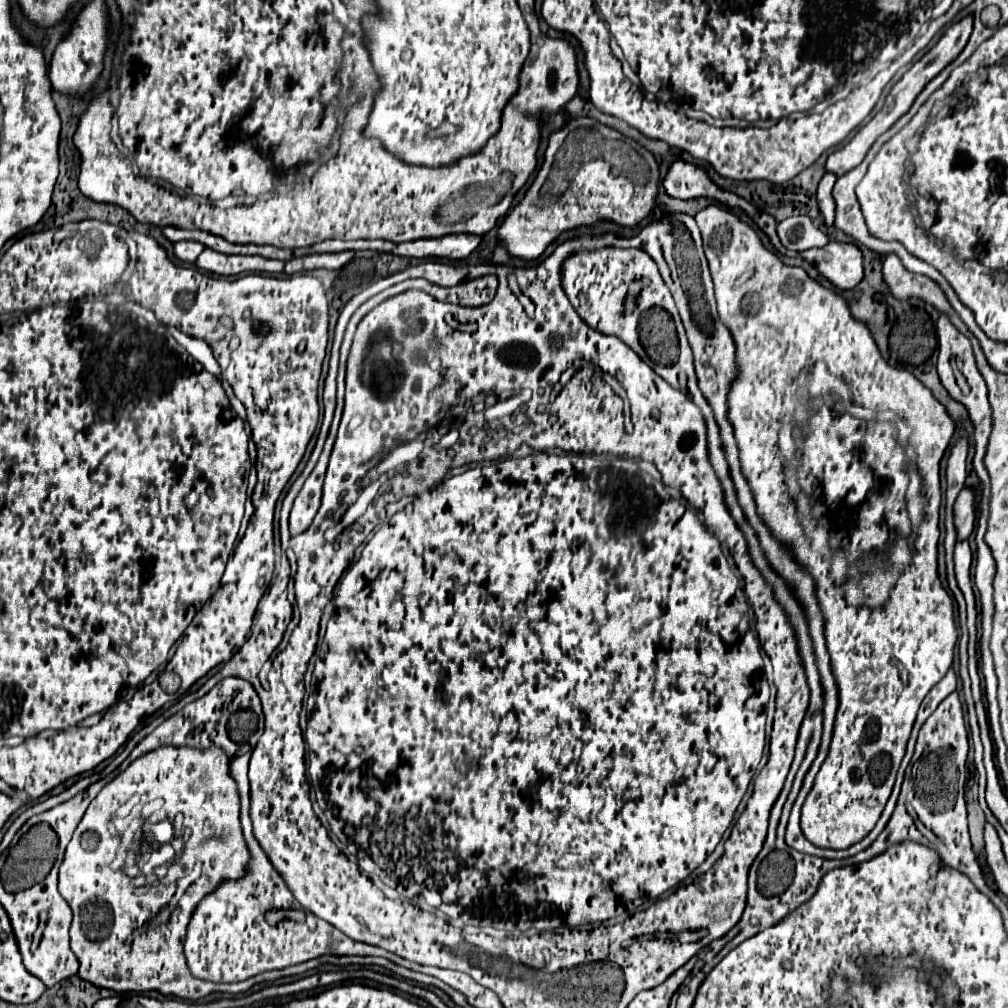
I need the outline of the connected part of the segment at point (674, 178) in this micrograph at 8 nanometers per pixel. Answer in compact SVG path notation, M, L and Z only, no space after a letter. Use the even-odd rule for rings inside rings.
M672 163L664 179L664 189L674 199L696 199L696 193L707 193L707 197L726 205L724 191L708 179L702 169L692 163Z

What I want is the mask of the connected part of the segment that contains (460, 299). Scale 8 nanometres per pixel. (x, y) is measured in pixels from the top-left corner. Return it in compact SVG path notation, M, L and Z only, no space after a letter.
M488 275L488 277L480 277L480 279L474 279L474 281L468 281L468 283L460 283L460 285L456 285L456 287L438 287L438 285L434 285L434 283L430 283L430 281L426 281L426 279L408 279L408 281L402 281L402 283L398 283L398 285L394 285L394 287L390 287L390 289L386 289L386 291L382 291L382 293L378 293L376 297L372 297L370 301L366 301L354 315L352 315L352 319L350 319L350 323L348 323L348 329L346 329L346 335L344 335L344 341L340 341L340 346L342 343L342 349L338 347L338 365L339 365L339 356L342 359L346 359L348 357L348 353L350 353L350 345L352 345L352 339L354 339L354 331L356 331L356 325L360 323L360 319L362 319L362 315L366 315L370 309L374 309L378 303L382 303L382 301L386 301L386 299L390 299L390 297L394 297L394 295L398 295L398 293L402 293L402 291L408 291L408 289L418 289L418 291L428 291L428 295L432 295L434 299L438 299L438 301L448 301L448 303L454 303L454 305L464 305L464 307L482 307L482 305L486 305L486 303L490 303L492 299L494 299L494 295L496 295L496 287L498 287L498 281L496 281L496 277L494 275Z

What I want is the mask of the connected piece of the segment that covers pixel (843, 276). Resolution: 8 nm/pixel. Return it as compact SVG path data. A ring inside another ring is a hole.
M830 241L822 249L810 249L798 255L812 261L818 273L842 291L854 289L862 281L862 253L856 245Z

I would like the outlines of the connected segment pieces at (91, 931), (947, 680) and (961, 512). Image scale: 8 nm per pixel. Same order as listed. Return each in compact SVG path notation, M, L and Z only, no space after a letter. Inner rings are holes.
M162 745L132 761L126 771L108 783L88 805L60 865L58 891L68 901L74 915L70 925L70 947L80 961L78 977L94 987L112 989L116 993L158 991L164 997L172 995L198 1001L210 993L245 993L258 983L298 976L326 963L340 967L374 965L375 956L328 954L296 967L256 975L242 983L210 983L190 975L182 951L190 915L194 913L194 907L210 895L214 887L218 887L218 883L226 879L242 879L242 875L246 875L246 863L250 863L250 851L240 825L240 797L236 781L230 773L230 757L224 749ZM150 801L159 804L154 807L158 815L151 816L149 820L152 824L157 823L158 818L173 821L176 814L184 816L180 839L183 841L181 849L186 848L184 857L174 863L186 863L186 867L193 870L186 879L178 881L176 893L168 901L164 901L156 887L132 887L130 879L124 877L120 869L112 869L117 850L121 848L118 834L129 828L129 821L134 818L136 810L142 812L144 804ZM178 803L182 805L182 813L176 807Z
M950 669L950 671L930 689L930 695L926 695L926 699L922 701L922 705L920 705L920 709L918 709L918 717L916 717L914 729L912 729L912 735L910 735L910 739L908 739L908 749L914 747L916 735L918 735L920 727L922 727L922 723L928 719L928 715L934 713L934 709L936 709L954 689L956 689L956 675L954 675L954 671Z
M962 489L954 501L954 527L958 541L968 539L974 529L974 493L970 489Z

